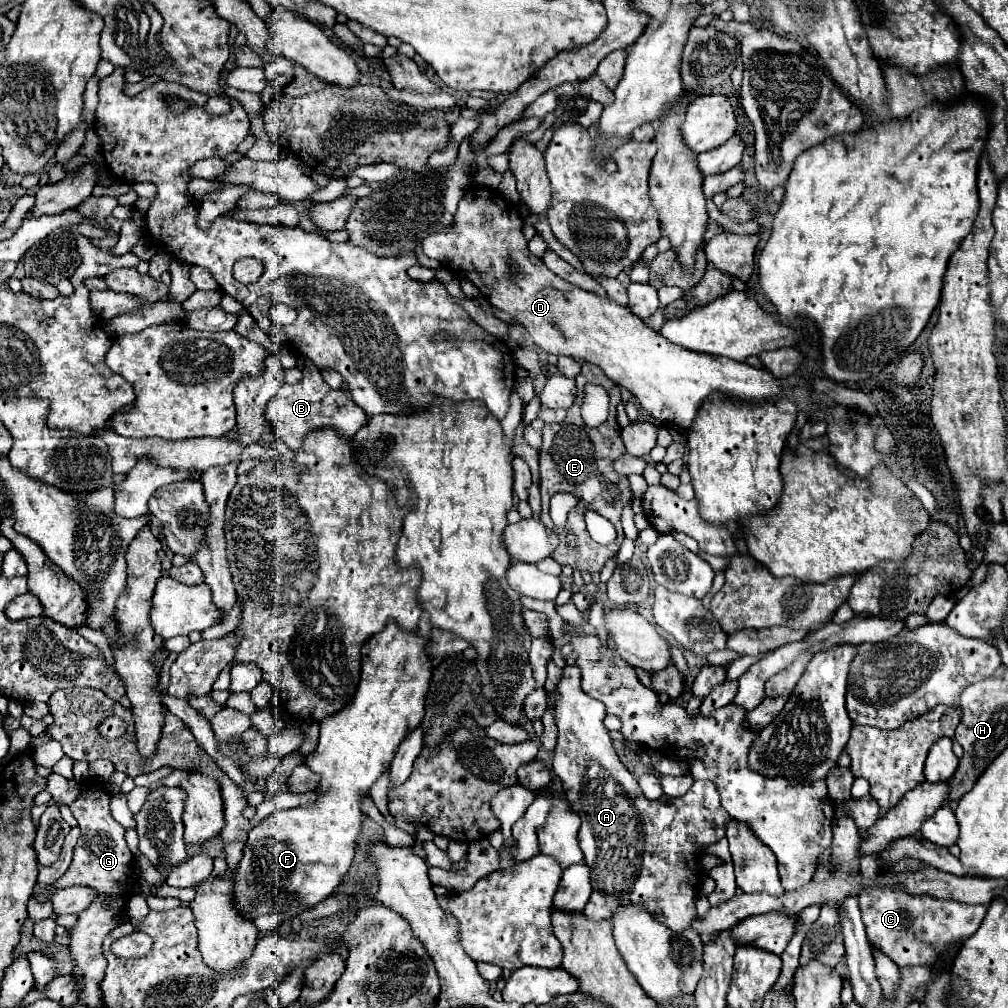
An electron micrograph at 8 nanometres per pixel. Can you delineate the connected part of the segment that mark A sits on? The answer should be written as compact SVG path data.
M565 666L563 676L557 684L555 700L555 724L557 724L557 746L553 758L553 772L563 782L571 808L581 816L579 844L587 866L591 868L593 894L583 908L583 914L591 920L609 920L617 906L643 904L657 922L665 924L675 932L683 932L695 918L695 894L701 884L701 854L707 844L713 844L725 836L725 822L729 820L727 810L719 802L719 792L709 780L697 780L691 790L681 798L663 796L649 800L643 796L633 774L621 764L613 750L609 730L603 726L603 704L587 696L581 688L581 676L577 666Z

